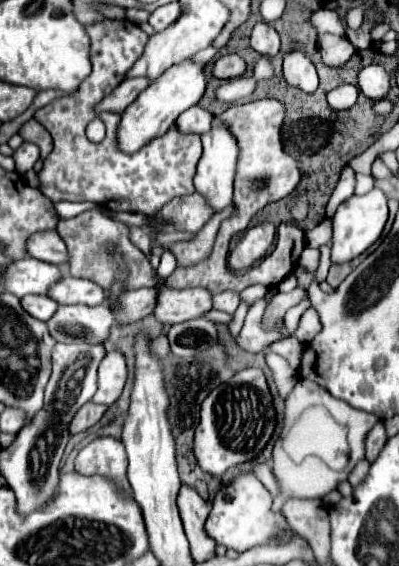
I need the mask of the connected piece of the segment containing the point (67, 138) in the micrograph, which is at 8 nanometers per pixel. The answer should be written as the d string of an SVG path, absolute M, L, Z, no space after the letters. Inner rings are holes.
M107 19L97 25L87 25L87 31L91 37L91 75L81 83L75 95L57 99L35 113L35 119L53 137L53 151L45 159L45 165L39 173L37 189L51 201L93 201L111 211L143 213L151 217L159 213L173 197L195 193L193 177L201 157L201 139L195 133L181 133L173 125L163 137L149 141L139 151L121 151L117 143L121 114L99 114L95 111L95 105L99 105L103 97L125 79L127 71L143 55L149 35L143 33L137 23L127 19ZM95 117L99 117L107 127L107 135L101 143L91 143L85 137L85 127Z

